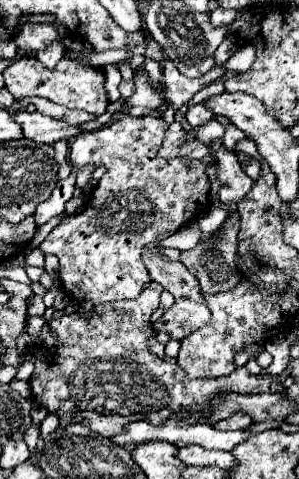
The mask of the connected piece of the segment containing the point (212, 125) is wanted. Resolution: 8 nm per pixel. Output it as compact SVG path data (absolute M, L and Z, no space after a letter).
M210 120L208 124L198 126L198 128L192 128L190 124L184 122L184 128L186 130L194 130L198 134L198 140L204 142L206 146L210 146L214 140L220 140L224 136L224 126L220 122L216 122L216 120Z

